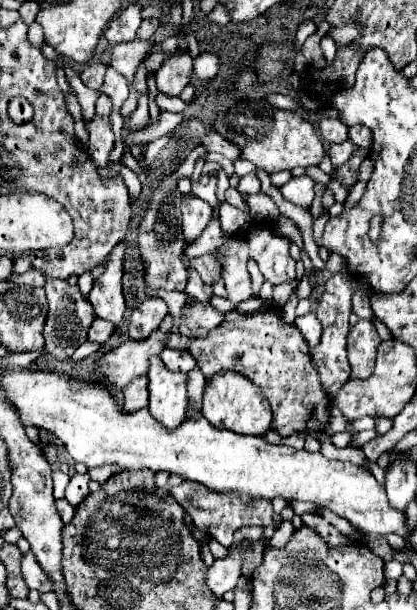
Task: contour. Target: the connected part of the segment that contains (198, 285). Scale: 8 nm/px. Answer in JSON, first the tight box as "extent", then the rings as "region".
{"extent":[185,267,209,304],"region":[[[190,267],[189,270],[189,279],[185,289],[185,292],[189,295],[194,296],[197,300],[201,300],[203,304],[209,304],[209,299],[204,293],[204,283],[193,267]]]}

